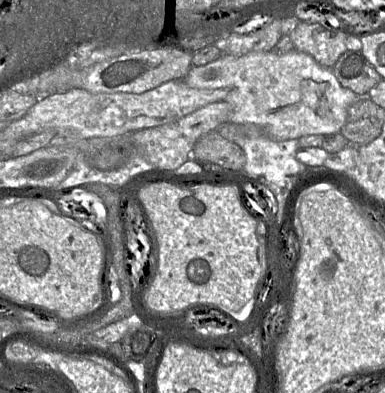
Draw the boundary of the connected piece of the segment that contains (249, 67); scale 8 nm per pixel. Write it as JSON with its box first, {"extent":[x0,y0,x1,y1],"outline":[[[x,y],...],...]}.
{"extent":[184,49,359,141],"outline":[[[295,49],[285,54],[276,54],[272,51],[250,52],[242,56],[222,54],[206,65],[192,66],[184,80],[191,88],[228,90],[224,101],[232,106],[230,122],[254,124],[275,141],[300,139],[307,135],[326,136],[339,133],[346,123],[349,107],[359,98],[357,94],[339,83],[332,68],[320,65],[310,54]]]}

